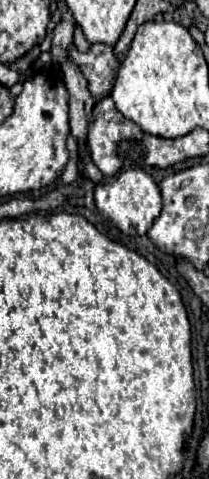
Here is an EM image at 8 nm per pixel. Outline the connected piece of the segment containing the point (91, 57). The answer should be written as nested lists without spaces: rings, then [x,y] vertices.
[[[93,44],[91,50],[85,54],[73,46],[73,62],[77,62],[85,78],[89,78],[89,90],[95,98],[103,98],[111,92],[119,68],[119,62],[113,54],[113,46]]]

